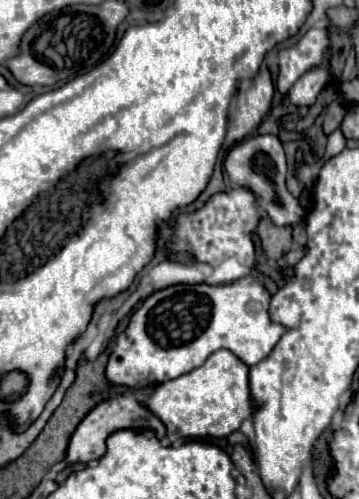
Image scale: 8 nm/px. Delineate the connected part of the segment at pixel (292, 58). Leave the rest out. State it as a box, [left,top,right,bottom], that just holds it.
[276,27,330,93]

